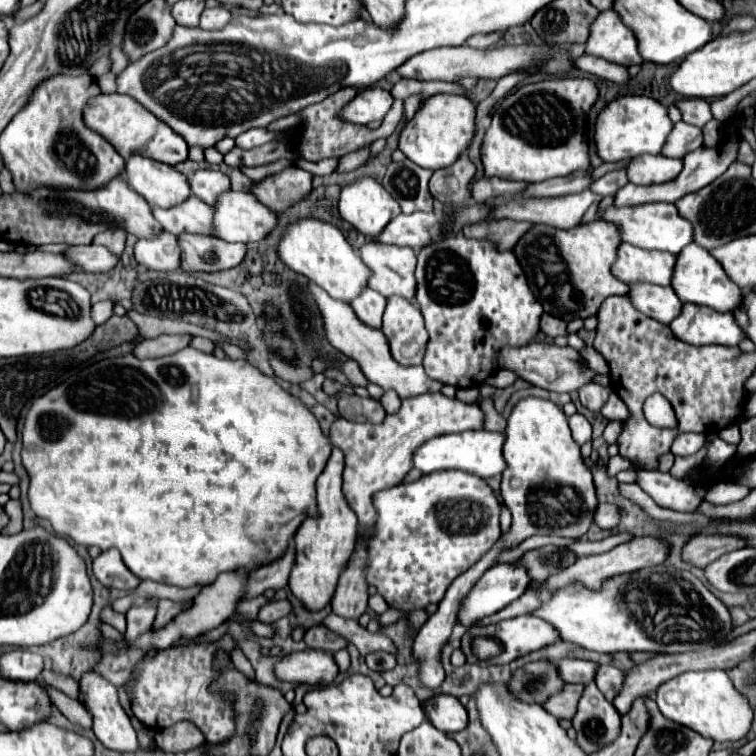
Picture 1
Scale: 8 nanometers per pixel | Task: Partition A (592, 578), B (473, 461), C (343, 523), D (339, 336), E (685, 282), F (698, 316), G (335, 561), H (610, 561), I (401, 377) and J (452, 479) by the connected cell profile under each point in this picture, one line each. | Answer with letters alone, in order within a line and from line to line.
A H
B
C G
D I
E
F
J

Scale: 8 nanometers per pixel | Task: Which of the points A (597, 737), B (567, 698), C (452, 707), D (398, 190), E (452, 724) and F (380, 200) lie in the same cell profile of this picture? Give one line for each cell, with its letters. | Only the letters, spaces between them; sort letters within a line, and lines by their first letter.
A
B
C E
D
F

